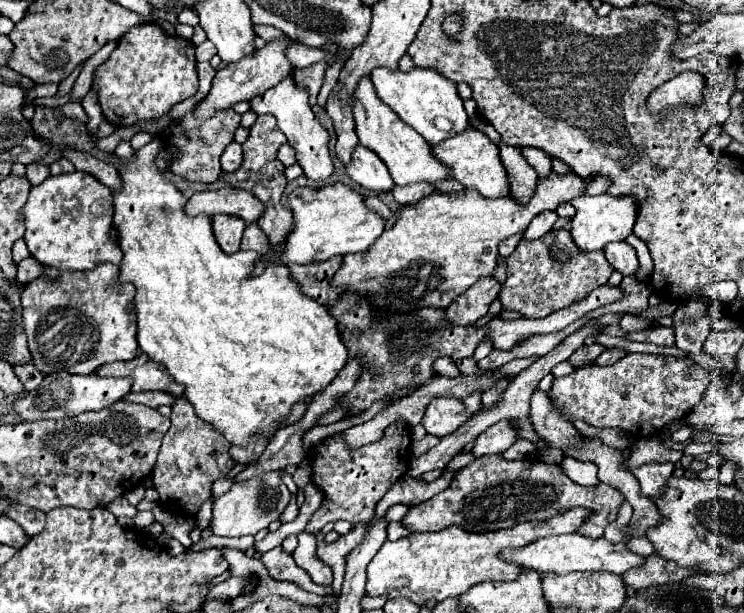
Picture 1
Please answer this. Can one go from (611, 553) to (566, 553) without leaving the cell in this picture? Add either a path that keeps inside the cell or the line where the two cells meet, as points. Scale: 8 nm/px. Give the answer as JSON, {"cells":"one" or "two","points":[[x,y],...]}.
{"cells":"one","points":[[592,552]]}

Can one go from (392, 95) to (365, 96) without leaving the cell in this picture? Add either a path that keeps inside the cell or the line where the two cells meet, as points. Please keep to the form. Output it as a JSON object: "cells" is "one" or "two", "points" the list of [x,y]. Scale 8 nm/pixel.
{"cells":"two","points":[[370,77],[377,96],[405,124],[408,124],[408,127],[411,127],[423,136],[432,147]]}

